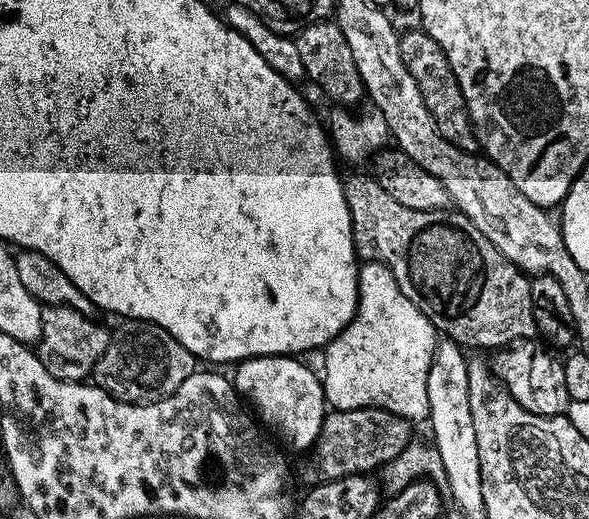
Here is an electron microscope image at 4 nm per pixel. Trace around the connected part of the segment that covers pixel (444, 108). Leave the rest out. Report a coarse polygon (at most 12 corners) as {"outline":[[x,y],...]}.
{"outline":[[421,28],[400,35],[437,130],[462,152],[480,151],[445,52]]}

